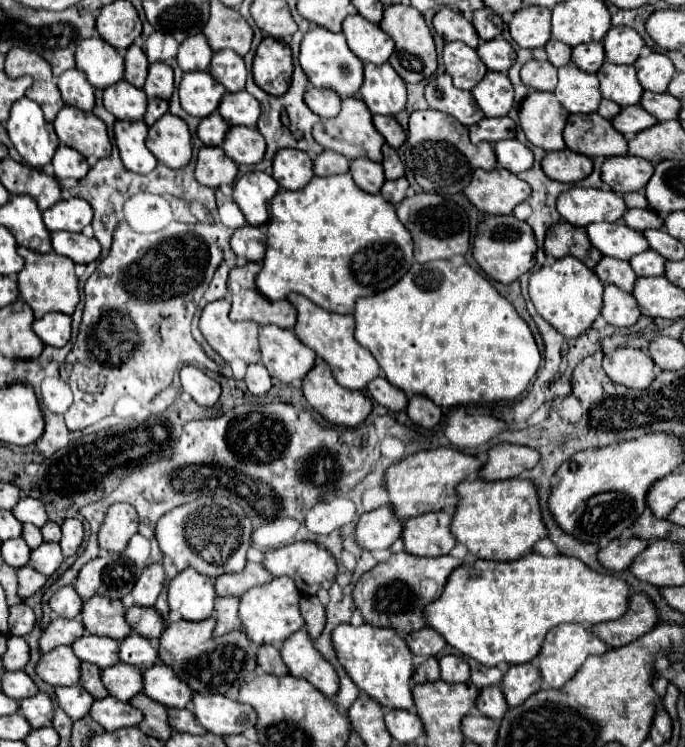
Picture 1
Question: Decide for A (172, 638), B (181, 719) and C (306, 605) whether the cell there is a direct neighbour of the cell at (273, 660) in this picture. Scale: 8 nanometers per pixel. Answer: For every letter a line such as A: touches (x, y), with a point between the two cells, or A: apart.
A: touches (256, 659)
B: apart
C: apart

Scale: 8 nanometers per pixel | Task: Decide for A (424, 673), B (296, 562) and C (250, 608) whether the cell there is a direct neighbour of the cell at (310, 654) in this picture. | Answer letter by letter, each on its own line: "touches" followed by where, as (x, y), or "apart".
A: apart
B: apart
C: touches (289, 635)

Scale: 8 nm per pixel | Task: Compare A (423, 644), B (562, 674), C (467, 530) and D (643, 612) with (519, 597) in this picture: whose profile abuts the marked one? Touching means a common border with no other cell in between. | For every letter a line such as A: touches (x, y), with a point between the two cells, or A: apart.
A: touches (438, 633)
B: touches (555, 626)
C: touches (511, 560)
D: touches (616, 618)

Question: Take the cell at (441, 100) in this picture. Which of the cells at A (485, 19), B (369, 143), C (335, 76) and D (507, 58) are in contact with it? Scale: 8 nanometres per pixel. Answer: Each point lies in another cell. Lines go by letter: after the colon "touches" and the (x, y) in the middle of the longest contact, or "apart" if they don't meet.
A: apart
B: apart
C: apart
D: apart

